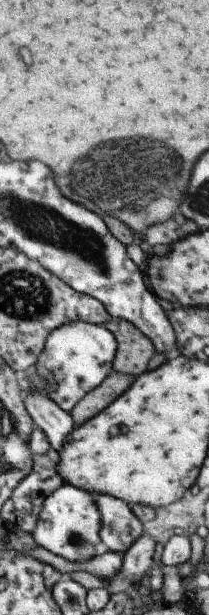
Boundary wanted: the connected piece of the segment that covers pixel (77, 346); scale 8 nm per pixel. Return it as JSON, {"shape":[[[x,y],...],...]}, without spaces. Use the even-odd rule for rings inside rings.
{"shape":[[[72,321],[54,329],[46,341],[38,363],[37,371],[46,378],[50,396],[61,409],[70,412],[90,391],[98,388],[114,371],[117,361],[118,338],[104,325],[86,321]]]}

